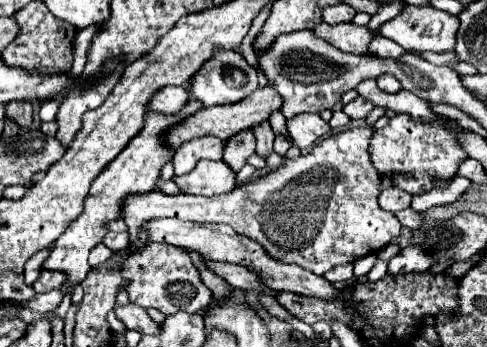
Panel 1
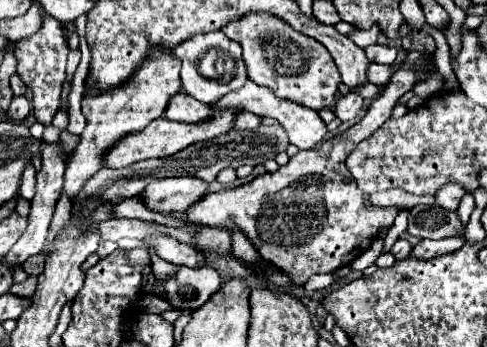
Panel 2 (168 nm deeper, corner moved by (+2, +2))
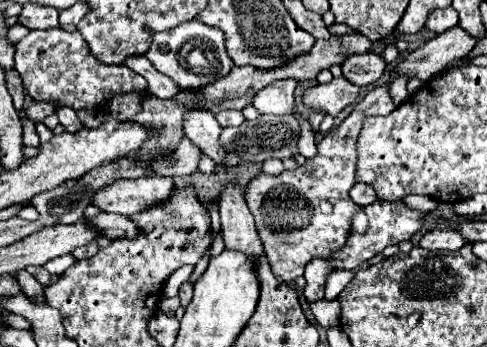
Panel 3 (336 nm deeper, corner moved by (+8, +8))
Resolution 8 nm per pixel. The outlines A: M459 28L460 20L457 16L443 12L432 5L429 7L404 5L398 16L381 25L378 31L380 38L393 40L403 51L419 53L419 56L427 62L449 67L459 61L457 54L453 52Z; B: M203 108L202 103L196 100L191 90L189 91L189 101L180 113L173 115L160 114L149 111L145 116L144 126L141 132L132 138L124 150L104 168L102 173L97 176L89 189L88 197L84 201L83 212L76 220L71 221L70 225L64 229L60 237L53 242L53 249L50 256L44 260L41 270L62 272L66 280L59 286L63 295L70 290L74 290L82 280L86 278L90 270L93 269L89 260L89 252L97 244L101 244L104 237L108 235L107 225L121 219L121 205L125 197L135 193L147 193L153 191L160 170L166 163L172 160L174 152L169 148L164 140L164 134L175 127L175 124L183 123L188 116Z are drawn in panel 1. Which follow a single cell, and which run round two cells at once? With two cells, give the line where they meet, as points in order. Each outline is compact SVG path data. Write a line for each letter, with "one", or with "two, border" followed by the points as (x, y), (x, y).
A: two, border (452, 51), (437, 52), (425, 50), (419, 53)
B: one

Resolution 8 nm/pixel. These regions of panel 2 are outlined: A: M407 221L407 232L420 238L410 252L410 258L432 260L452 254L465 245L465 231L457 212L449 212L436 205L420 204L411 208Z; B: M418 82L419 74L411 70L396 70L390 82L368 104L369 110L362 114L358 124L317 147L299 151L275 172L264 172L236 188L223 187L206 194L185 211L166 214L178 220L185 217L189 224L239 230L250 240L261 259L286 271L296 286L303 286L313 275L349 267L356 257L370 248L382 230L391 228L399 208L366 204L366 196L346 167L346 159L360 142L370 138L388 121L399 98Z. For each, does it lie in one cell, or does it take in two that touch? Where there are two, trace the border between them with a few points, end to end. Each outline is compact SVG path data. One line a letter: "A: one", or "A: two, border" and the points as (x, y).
A: two, border (462, 235), (451, 234), (438, 239), (420, 239)
B: one

